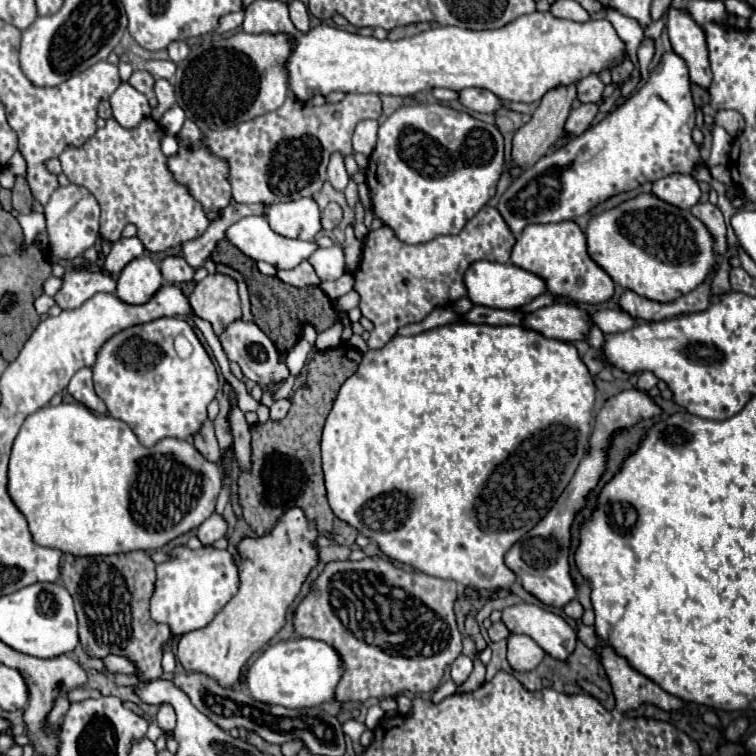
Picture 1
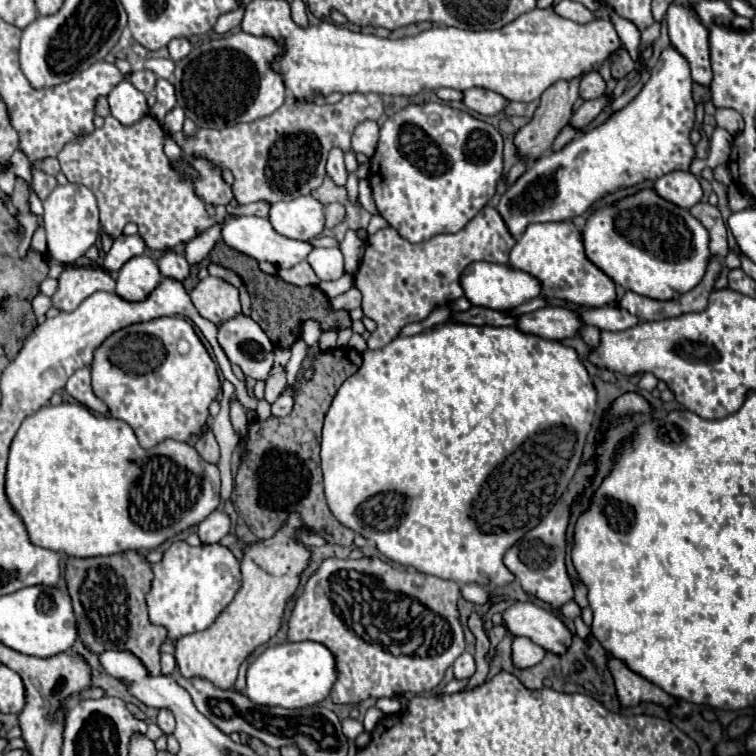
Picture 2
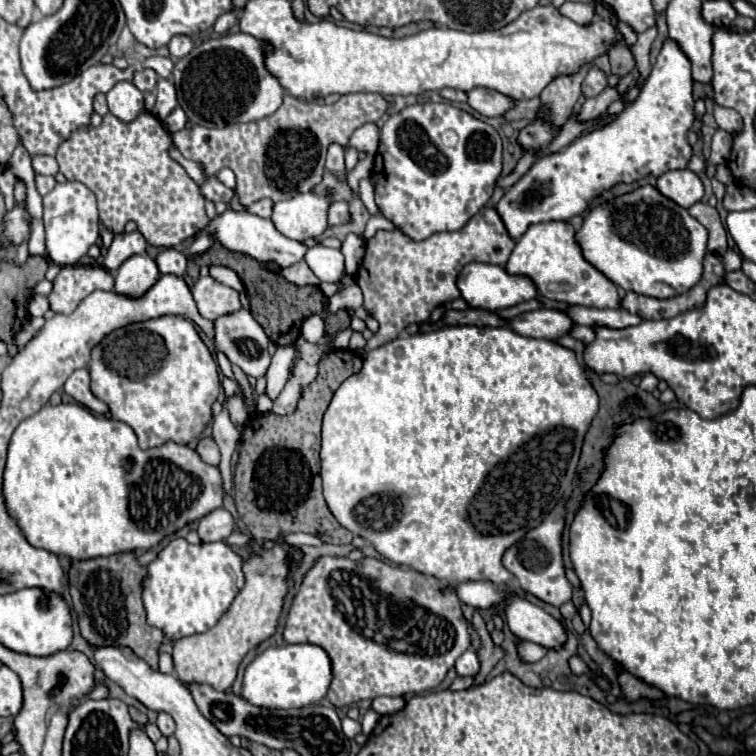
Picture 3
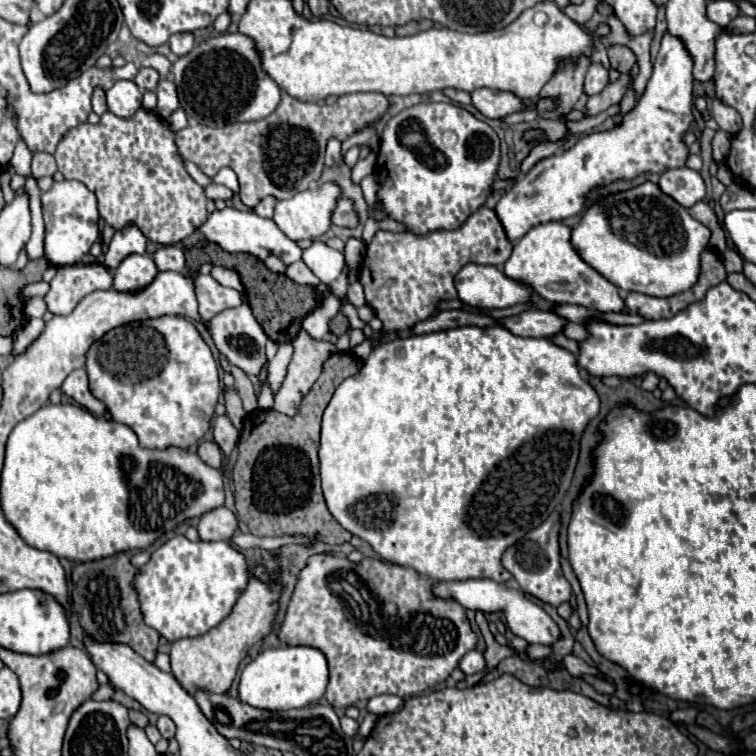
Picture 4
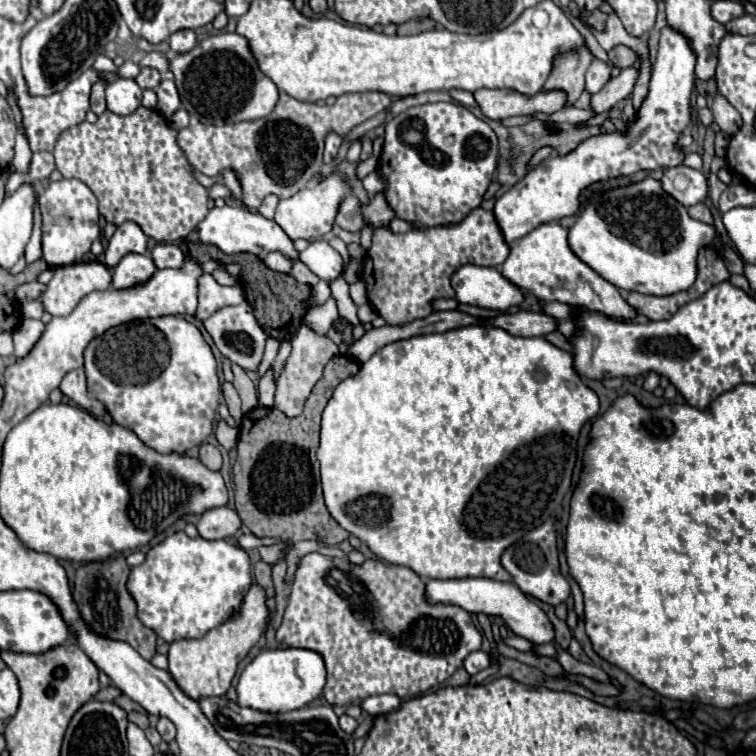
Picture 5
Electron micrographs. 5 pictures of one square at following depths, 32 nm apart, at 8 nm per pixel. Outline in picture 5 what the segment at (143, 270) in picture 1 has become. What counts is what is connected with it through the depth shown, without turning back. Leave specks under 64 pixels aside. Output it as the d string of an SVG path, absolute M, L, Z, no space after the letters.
M126 254L112 268L112 286L128 288L128 286L146 282L154 272L156 272L156 266L150 254Z

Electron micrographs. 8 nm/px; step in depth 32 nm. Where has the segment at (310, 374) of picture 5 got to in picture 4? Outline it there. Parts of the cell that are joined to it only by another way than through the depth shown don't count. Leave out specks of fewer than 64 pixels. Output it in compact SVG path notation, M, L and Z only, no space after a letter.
M304 328L292 340L294 356L288 364L288 372L280 390L274 396L274 410L294 416L300 410L302 398L310 392L312 384L318 380L324 362L338 352L332 342L312 338Z

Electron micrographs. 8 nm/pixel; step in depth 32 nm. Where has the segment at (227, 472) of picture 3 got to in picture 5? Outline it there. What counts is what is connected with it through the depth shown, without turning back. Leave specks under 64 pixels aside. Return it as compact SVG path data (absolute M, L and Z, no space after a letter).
M222 420L218 422L218 426L216 426L216 438L218 438L218 442L226 448L226 450L230 450L234 444L236 444L236 440L238 440L238 430L236 428L230 428L230 426L226 426Z

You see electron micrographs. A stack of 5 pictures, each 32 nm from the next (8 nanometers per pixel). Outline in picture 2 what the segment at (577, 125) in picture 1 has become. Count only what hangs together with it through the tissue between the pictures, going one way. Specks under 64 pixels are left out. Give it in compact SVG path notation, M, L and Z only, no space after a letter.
M602 94L596 100L586 100L574 114L572 114L572 124L580 130L584 130L610 102L610 94Z

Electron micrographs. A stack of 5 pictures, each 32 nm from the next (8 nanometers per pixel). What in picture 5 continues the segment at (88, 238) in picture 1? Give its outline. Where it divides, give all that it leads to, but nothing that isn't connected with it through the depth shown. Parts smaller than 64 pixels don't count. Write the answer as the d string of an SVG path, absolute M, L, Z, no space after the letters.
M62 178L48 184L40 194L40 212L42 212L42 258L48 266L68 266L82 260L90 252L92 242L100 236L100 214L94 192L80 180Z

